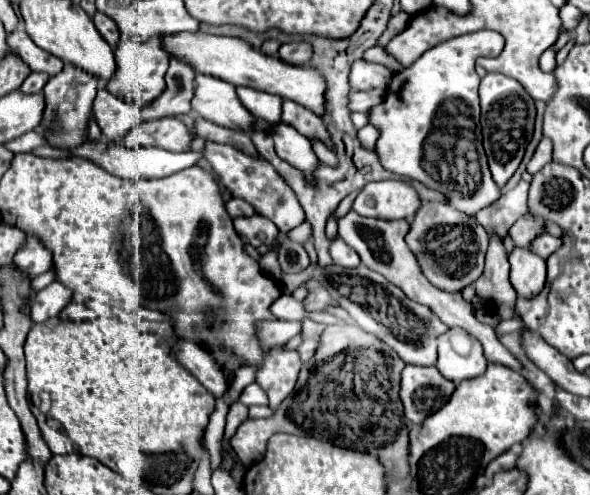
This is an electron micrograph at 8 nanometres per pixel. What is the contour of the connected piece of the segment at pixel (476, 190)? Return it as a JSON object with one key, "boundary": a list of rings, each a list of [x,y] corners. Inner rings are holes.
{"boundary":[[[478,30],[472,34],[458,36],[446,44],[438,44],[424,52],[410,68],[396,72],[386,90],[384,100],[368,110],[370,124],[380,132],[376,142],[376,154],[388,172],[404,178],[418,180],[426,188],[432,188],[446,196],[446,202],[456,210],[476,216],[482,208],[490,206],[500,196],[500,188],[492,180],[488,170],[486,154],[482,148],[480,134],[480,106],[478,106],[478,84],[480,78],[474,72],[474,62],[480,56],[494,58],[504,50],[504,38],[494,30]]]}

